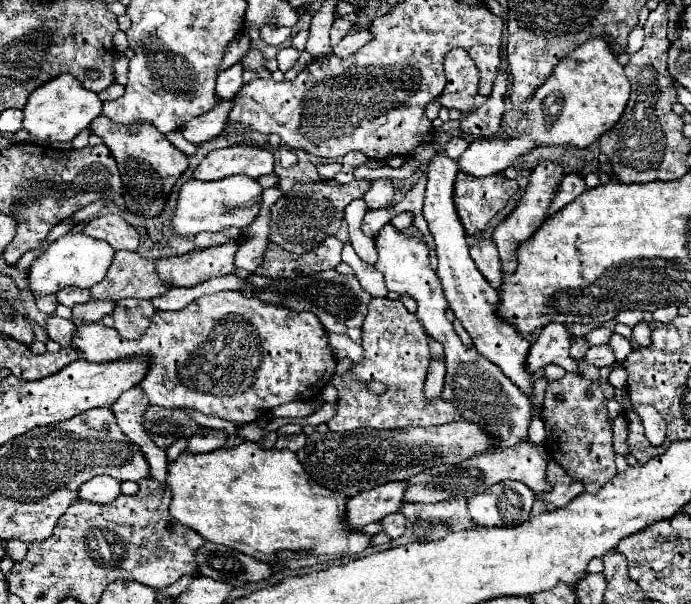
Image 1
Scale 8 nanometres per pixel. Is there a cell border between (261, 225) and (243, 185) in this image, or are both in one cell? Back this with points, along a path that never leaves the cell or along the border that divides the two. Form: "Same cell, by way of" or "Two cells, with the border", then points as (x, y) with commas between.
Two cells, with the border (241, 230), (248, 228), (248, 225), (251, 225), (253, 223), (253, 220), (257, 219), (257, 214), (259, 214), (259, 210), (261, 207), (263, 188)

